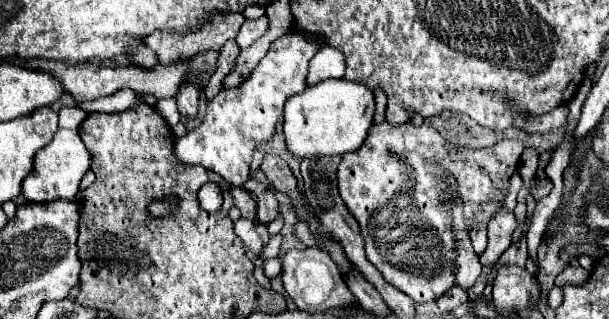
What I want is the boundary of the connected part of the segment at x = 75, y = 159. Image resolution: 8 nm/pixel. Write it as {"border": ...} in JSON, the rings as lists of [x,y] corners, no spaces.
{"border":[[[60,129],[54,135],[54,139],[40,153],[36,153],[34,171],[28,179],[24,179],[22,195],[30,203],[50,203],[56,199],[72,201],[76,197],[76,193],[80,191],[80,181],[90,171],[90,167],[92,167],[92,153],[82,143],[78,131]]]}

